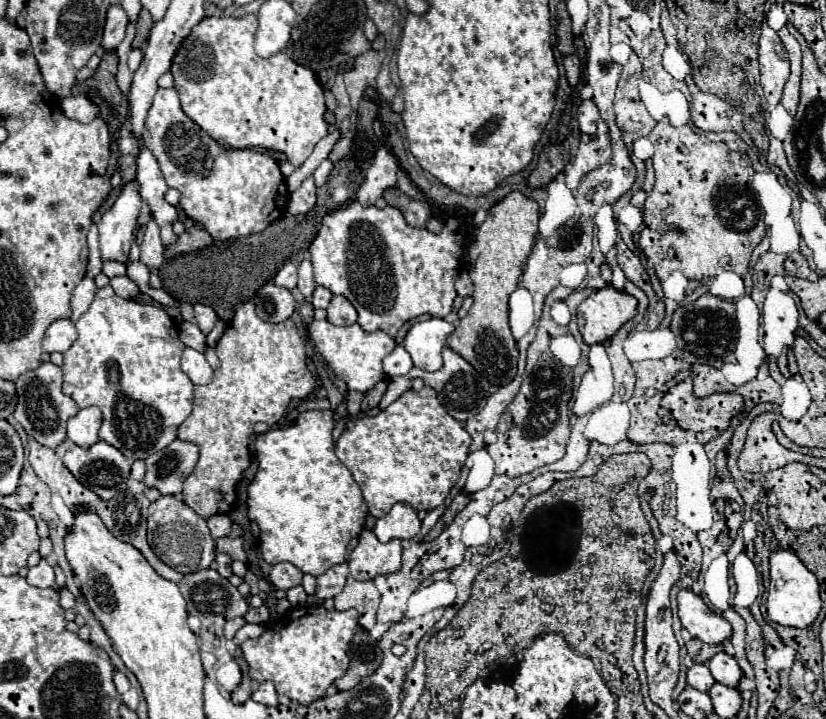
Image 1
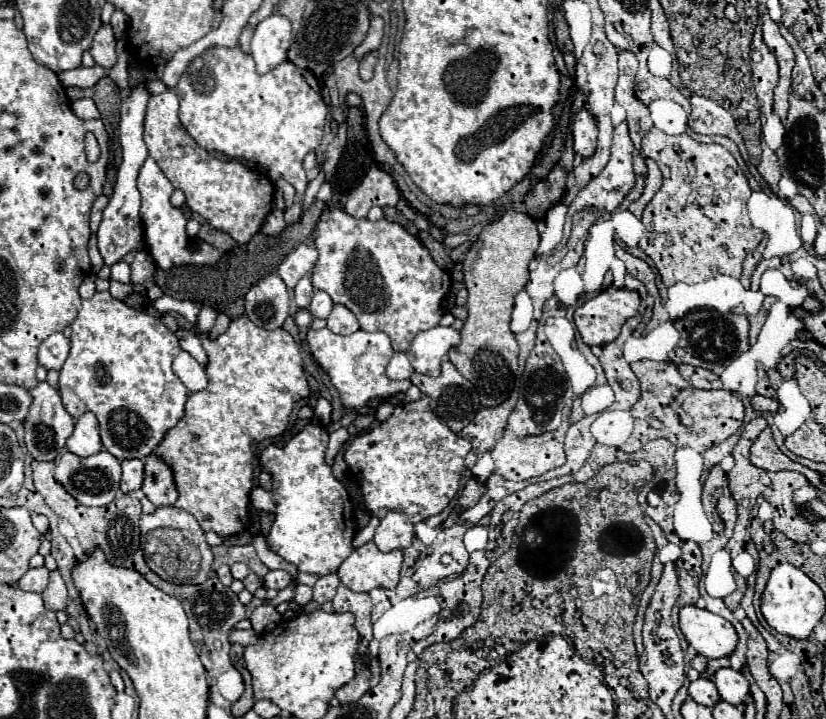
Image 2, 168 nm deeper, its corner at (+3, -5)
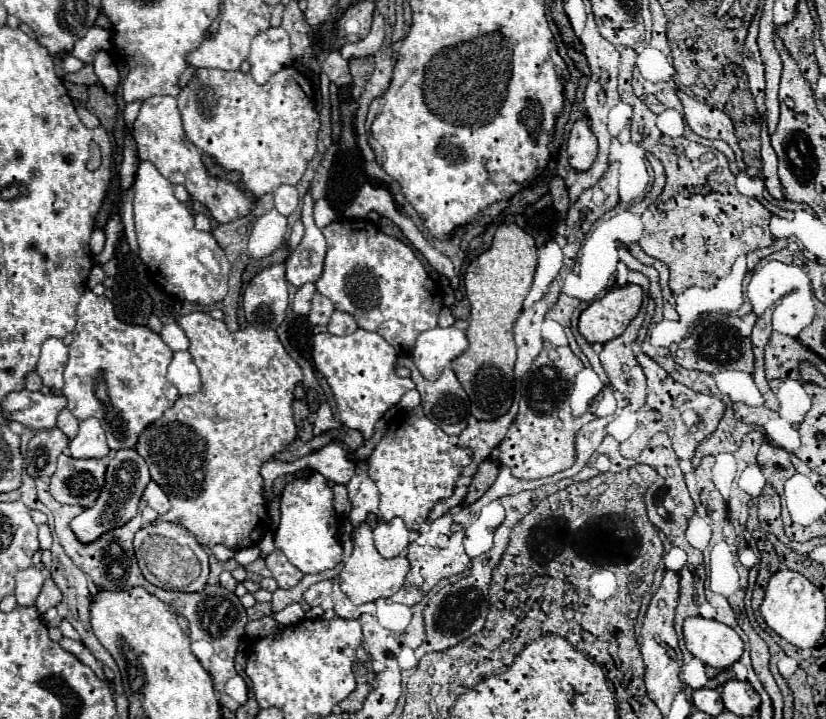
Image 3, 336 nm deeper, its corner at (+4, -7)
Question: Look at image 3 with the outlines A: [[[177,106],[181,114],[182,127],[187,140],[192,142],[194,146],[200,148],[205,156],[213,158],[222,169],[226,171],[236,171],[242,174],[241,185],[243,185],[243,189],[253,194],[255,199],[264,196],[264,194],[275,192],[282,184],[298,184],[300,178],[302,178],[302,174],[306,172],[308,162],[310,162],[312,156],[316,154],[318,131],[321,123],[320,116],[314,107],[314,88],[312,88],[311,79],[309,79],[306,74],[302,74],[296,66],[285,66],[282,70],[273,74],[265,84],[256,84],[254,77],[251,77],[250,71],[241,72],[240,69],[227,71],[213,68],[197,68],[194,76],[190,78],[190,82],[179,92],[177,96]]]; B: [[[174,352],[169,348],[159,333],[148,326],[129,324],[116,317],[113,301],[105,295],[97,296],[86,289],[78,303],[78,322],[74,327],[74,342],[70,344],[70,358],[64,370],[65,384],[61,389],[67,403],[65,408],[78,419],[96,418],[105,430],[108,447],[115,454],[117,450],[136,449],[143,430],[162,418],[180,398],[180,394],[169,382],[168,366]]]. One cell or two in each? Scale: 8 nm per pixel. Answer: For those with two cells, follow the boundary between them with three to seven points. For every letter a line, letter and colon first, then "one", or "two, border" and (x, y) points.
A: one
B: one

